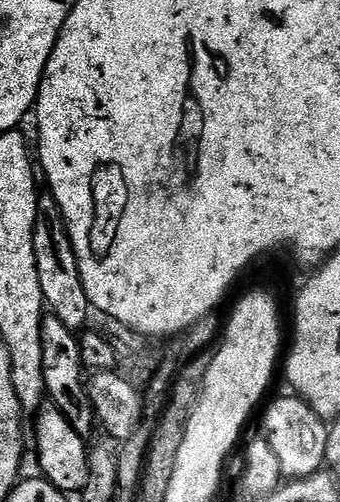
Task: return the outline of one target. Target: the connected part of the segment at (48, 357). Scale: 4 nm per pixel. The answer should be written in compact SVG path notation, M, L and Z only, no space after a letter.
M48 313L41 321L40 345L47 398L69 421L76 433L79 433L82 439L89 440L94 427L96 431L96 416L90 403L84 375L82 379L84 368L81 363L77 334L69 331L66 325L61 324L54 315Z

